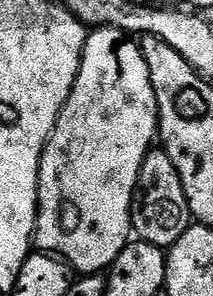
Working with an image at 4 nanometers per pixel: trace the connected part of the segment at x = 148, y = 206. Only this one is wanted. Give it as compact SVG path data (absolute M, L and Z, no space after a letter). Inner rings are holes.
M162 148L153 149L146 156L140 169L140 179L136 185L136 197L132 209L132 229L135 237L142 242L149 242L161 248L170 248L193 225L194 219L186 192L182 188L182 176L174 168L174 160Z

